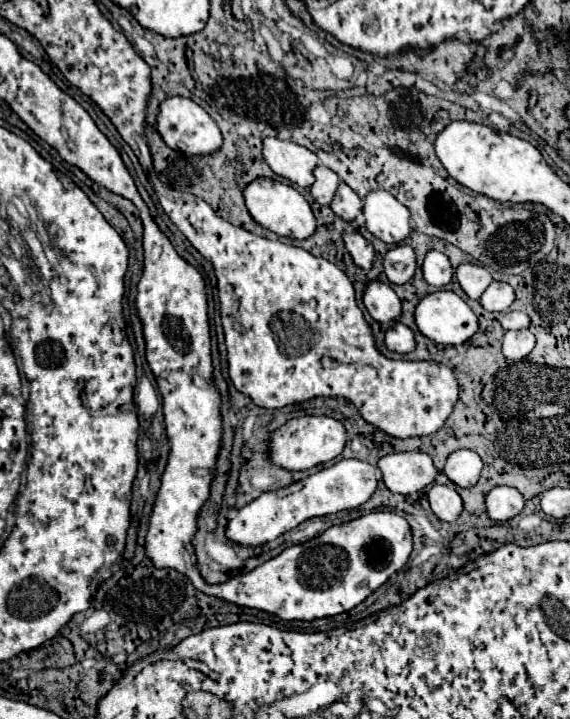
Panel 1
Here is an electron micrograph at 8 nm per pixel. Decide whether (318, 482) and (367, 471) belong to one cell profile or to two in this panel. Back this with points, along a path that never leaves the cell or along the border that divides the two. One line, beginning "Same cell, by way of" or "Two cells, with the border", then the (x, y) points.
Same cell, by way of (342, 470)

